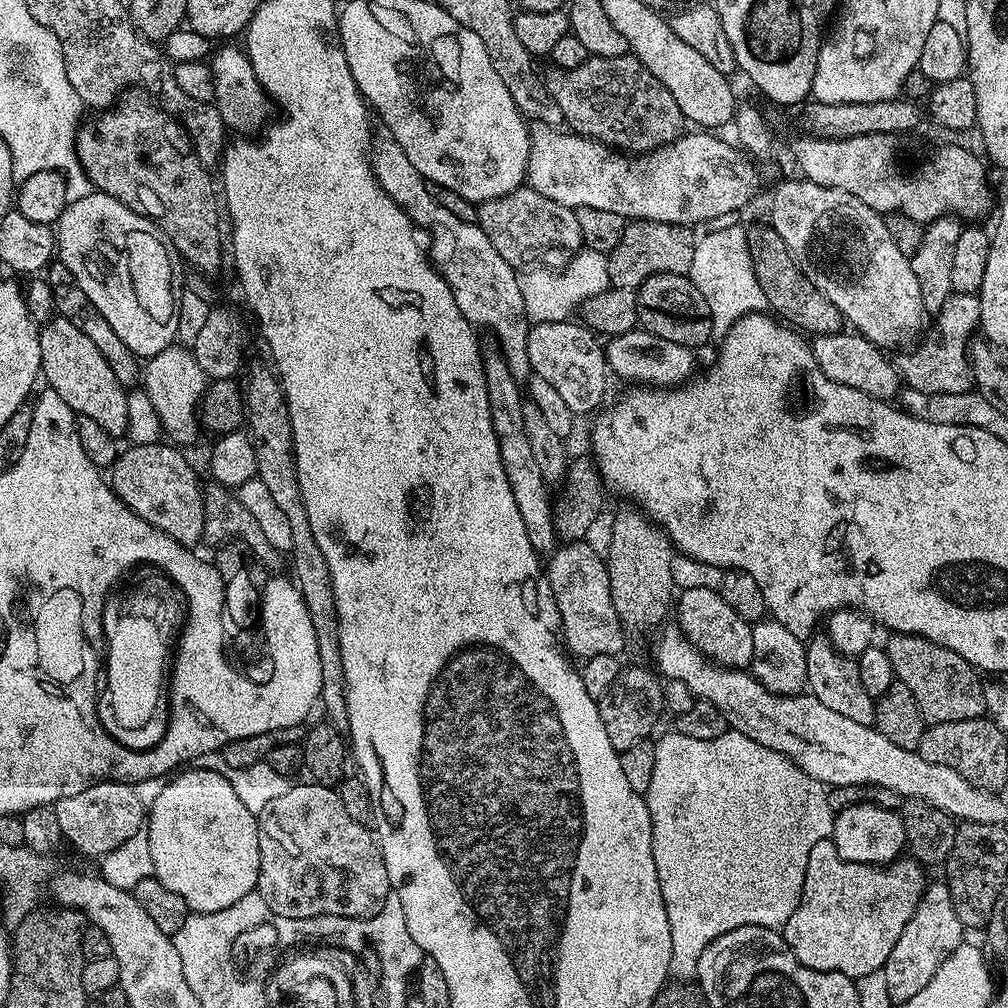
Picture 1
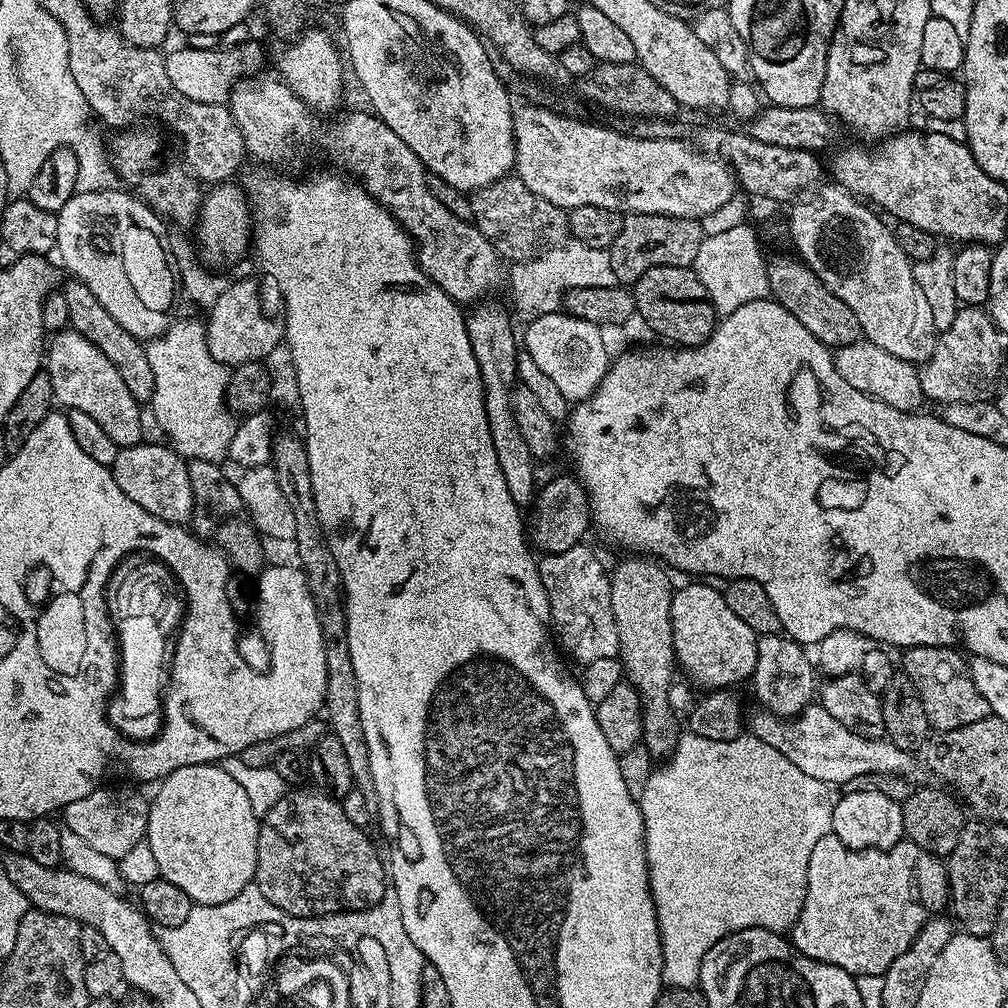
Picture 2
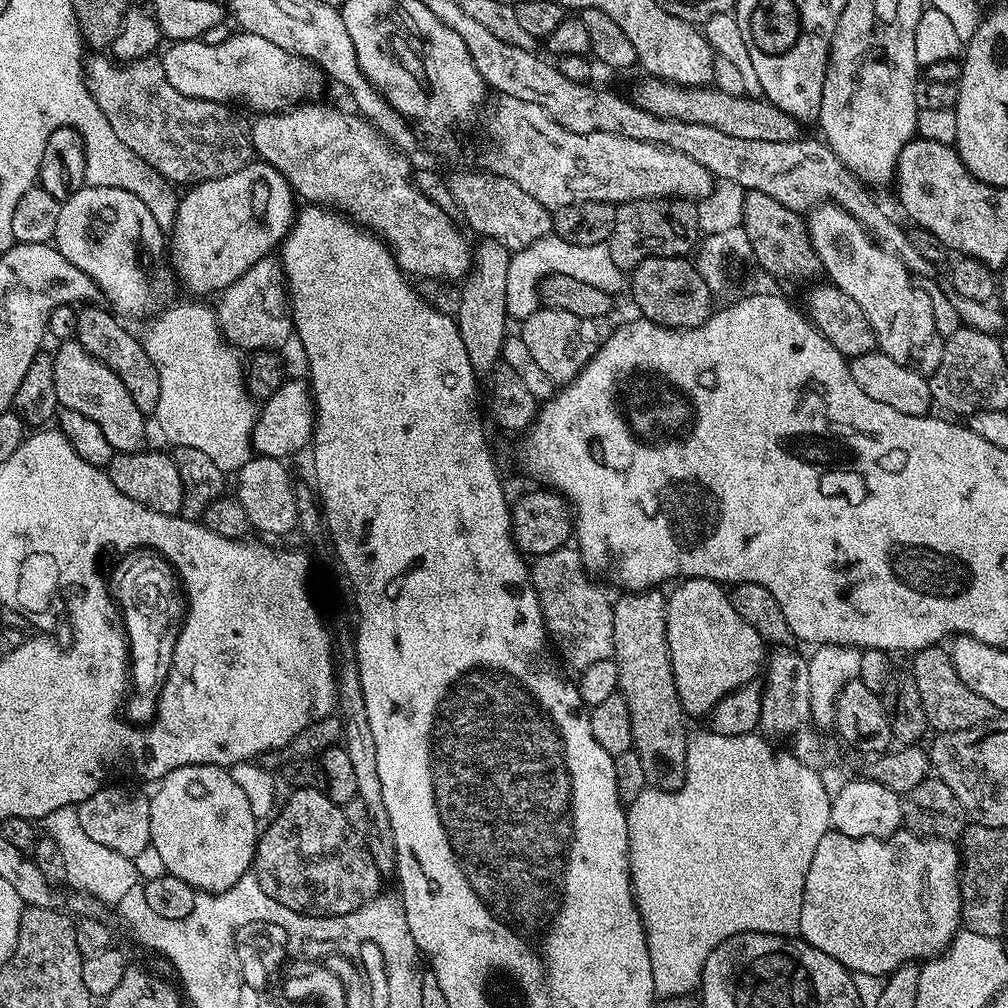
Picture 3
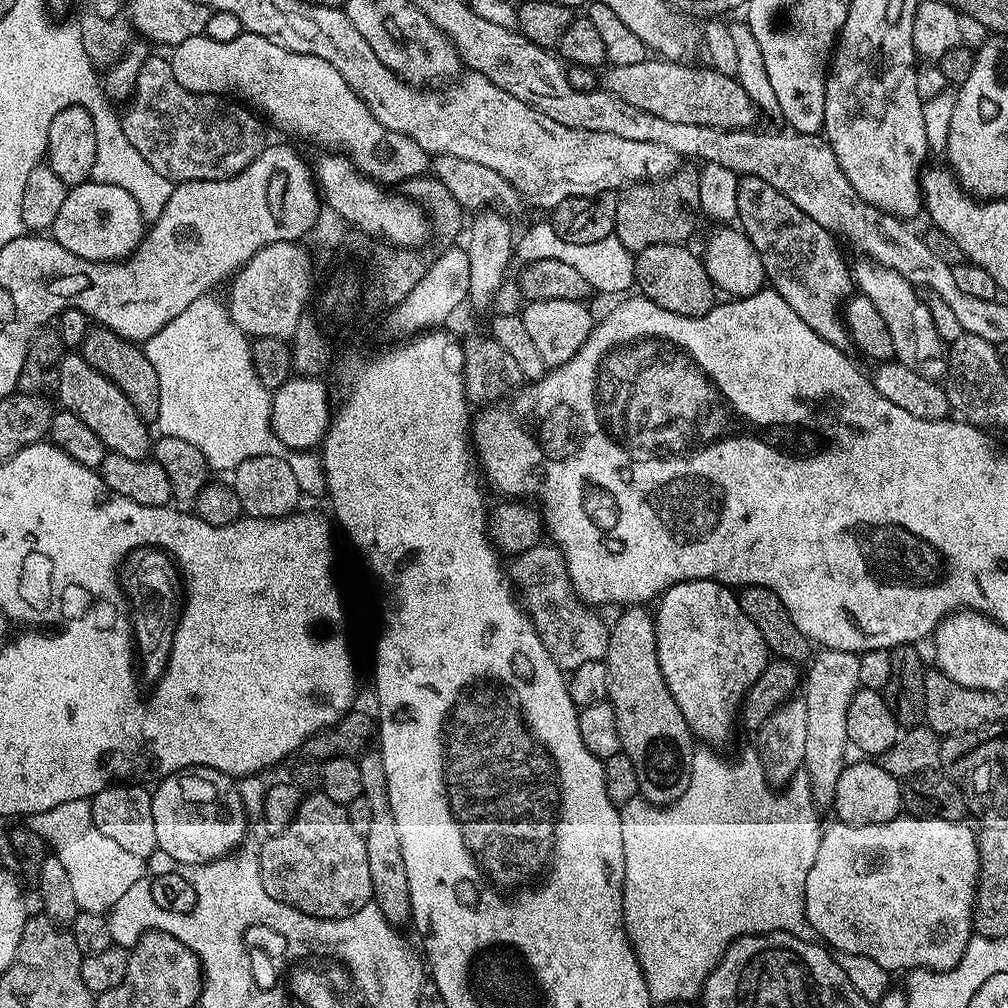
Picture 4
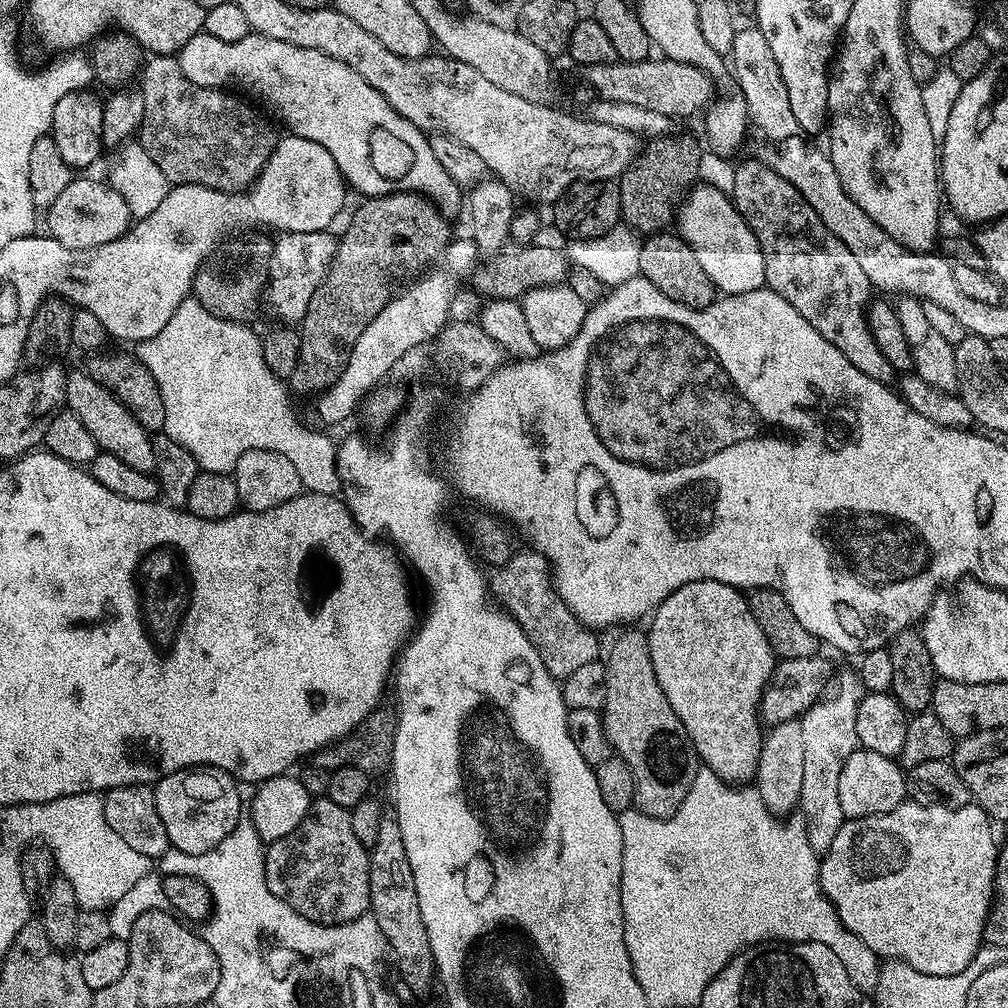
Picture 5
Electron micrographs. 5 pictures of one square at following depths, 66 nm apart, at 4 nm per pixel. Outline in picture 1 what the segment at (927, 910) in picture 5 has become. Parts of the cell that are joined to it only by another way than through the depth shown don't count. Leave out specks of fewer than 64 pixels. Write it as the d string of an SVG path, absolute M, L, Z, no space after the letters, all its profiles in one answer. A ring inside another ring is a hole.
M831 839L820 840L818 846L810 850L810 858L806 862L798 910L790 914L782 929L788 951L798 958L802 966L810 966L810 970L819 972L863 978L881 971L886 958L890 958L890 950L894 950L894 942L898 942L898 934L902 934L906 922L910 922L918 902L924 897L926 879L923 871L920 861L911 858L897 858L887 866L850 862L841 858Z

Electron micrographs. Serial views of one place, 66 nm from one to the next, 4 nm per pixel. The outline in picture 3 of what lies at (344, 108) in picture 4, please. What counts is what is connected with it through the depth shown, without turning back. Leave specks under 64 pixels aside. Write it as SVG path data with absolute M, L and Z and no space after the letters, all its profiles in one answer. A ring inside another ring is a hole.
M237 31L226 42L217 45L207 45L202 39L177 40L163 49L164 56L159 57L162 70L166 74L166 82L178 90L178 94L186 94L190 98L199 100L218 100L221 102L236 102L241 100L244 104L256 109L256 112L271 114L281 111L293 102L304 102L309 98L316 98L320 92L320 76L322 72L317 65L303 56L295 56L292 52L282 50L282 46L274 46L266 38L258 38L258 34Z

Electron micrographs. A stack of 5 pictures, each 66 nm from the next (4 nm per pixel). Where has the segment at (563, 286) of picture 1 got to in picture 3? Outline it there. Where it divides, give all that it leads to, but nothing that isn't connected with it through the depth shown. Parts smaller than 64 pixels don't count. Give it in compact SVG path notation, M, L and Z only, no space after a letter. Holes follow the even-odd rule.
M549 234L532 242L530 246L517 249L511 253L506 276L506 308L511 319L522 322L541 307L539 284L554 273L569 274L572 278L581 279L600 290L618 294L626 284L625 273L613 262L607 243L578 246L566 242L560 236Z

